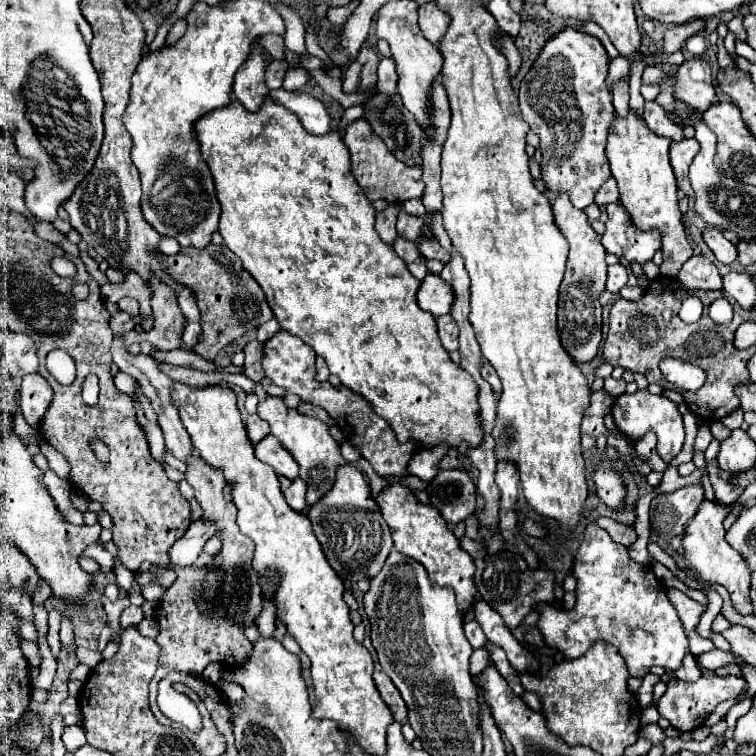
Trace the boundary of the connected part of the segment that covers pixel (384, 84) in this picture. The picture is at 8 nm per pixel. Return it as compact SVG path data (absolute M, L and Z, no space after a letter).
M384 57L377 69L377 91L394 95L396 93L398 75L395 62L391 57Z

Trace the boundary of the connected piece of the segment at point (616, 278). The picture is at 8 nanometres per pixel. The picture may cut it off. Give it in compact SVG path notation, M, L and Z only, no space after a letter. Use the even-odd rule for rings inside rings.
M617 263L617 265L609 265L607 267L607 291L611 293L619 293L621 287L627 285L627 269L625 265Z

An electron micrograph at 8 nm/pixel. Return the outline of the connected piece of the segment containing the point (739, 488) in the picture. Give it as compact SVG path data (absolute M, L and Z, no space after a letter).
M711 461L711 463L707 465L707 469L709 469L709 479L711 479L711 485L713 485L713 489L715 489L717 501L719 501L719 503L725 503L725 505L735 503L735 501L741 497L741 493L743 493L743 485L733 483L733 481L723 481L723 479L719 479L717 469L715 469L715 461Z

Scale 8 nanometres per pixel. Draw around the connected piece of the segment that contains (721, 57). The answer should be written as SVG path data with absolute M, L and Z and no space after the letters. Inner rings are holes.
M718 38L717 40L718 52L717 60L721 69L726 69L728 67L736 67L735 62L731 59L727 50L724 47L723 39Z

